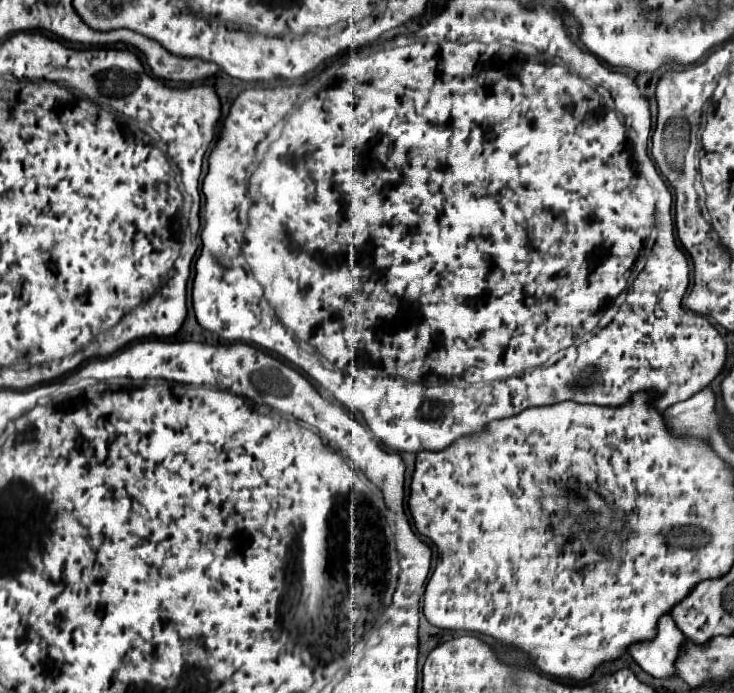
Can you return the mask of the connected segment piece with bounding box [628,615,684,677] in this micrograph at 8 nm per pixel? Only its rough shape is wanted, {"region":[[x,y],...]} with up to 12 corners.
{"region":[[662,615],[628,653],[652,677],[674,675],[682,631]]}

